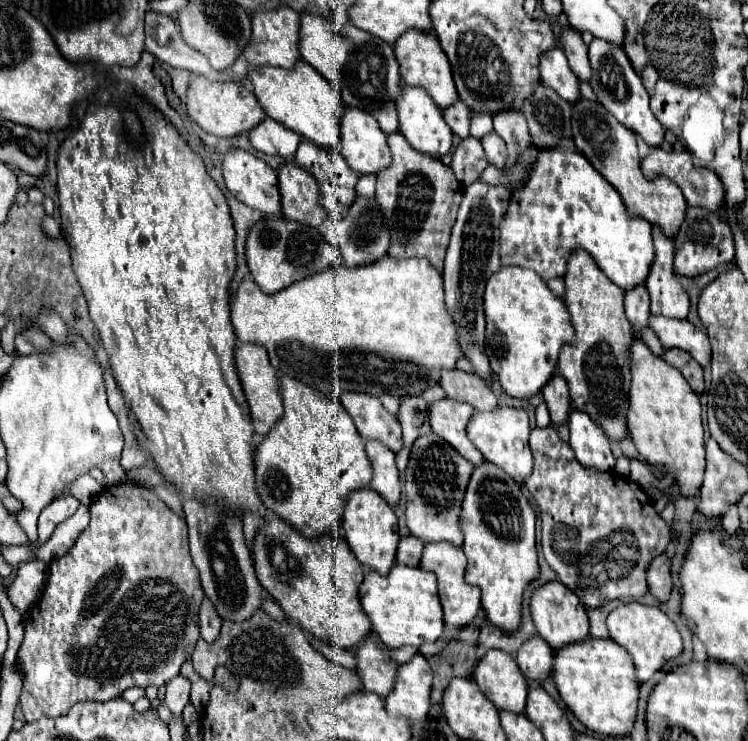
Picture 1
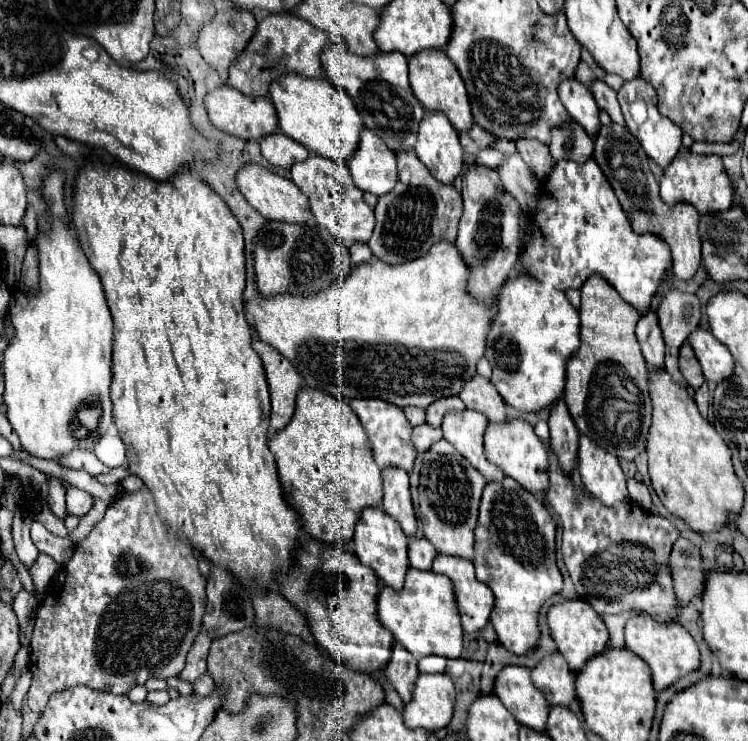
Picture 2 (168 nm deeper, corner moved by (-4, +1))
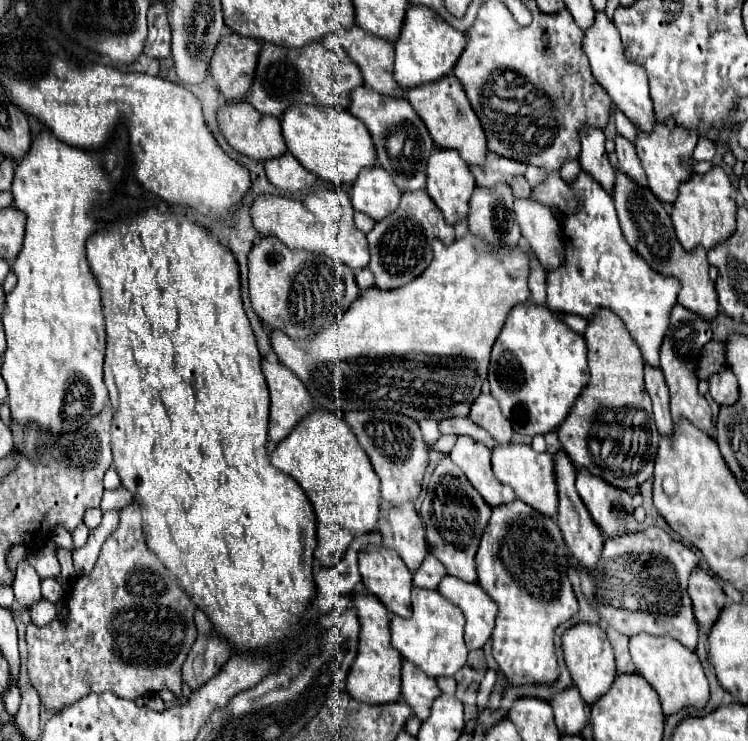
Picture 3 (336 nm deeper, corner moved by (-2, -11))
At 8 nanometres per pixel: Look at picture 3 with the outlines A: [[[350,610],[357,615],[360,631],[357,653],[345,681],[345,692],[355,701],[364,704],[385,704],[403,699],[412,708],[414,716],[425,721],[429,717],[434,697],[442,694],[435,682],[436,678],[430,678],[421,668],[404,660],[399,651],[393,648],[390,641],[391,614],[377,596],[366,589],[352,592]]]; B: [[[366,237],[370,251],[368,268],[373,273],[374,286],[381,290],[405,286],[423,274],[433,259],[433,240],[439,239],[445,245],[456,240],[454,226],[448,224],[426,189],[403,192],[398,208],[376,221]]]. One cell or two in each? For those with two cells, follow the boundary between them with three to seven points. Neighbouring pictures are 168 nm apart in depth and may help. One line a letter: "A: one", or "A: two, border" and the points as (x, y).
A: two, border (403, 659), (400, 667), (400, 698)
B: one

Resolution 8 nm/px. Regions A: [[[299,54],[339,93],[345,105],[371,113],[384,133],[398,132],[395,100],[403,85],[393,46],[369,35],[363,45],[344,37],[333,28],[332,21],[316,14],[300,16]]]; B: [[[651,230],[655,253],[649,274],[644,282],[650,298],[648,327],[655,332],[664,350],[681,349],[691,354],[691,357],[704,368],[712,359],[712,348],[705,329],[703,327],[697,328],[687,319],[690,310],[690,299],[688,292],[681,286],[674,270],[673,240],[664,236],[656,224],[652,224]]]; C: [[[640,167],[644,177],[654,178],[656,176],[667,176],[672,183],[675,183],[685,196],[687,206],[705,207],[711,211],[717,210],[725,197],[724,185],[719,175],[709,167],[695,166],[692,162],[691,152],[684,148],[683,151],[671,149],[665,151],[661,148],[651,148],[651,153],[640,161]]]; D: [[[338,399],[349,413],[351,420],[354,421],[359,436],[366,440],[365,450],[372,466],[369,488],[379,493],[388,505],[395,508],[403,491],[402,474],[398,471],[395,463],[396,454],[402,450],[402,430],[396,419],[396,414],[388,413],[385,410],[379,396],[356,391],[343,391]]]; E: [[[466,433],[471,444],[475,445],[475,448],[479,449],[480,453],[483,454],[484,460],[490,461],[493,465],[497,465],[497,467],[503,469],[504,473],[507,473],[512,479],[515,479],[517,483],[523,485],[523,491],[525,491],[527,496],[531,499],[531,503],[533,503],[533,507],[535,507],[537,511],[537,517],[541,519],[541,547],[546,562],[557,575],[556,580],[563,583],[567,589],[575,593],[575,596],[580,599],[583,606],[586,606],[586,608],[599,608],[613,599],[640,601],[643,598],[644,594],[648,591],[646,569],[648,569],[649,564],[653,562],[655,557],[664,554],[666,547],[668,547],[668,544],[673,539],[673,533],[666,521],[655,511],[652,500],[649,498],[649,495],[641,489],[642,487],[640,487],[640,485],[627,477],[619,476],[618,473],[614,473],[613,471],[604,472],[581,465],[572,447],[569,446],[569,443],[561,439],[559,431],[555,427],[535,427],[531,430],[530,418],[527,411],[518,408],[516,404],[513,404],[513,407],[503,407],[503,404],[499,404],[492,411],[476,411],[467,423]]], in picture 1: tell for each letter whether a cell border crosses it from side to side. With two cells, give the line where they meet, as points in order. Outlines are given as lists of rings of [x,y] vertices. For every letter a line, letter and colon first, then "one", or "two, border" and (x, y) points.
A: one
B: two, border (650, 314), (653, 313), (678, 319), (686, 318)
C: one
D: two, border (366, 440), (377, 439), (396, 453)
E: two, border (531, 430), (528, 436), (528, 446), (533, 466), (532, 470), (523, 480), (523, 484)

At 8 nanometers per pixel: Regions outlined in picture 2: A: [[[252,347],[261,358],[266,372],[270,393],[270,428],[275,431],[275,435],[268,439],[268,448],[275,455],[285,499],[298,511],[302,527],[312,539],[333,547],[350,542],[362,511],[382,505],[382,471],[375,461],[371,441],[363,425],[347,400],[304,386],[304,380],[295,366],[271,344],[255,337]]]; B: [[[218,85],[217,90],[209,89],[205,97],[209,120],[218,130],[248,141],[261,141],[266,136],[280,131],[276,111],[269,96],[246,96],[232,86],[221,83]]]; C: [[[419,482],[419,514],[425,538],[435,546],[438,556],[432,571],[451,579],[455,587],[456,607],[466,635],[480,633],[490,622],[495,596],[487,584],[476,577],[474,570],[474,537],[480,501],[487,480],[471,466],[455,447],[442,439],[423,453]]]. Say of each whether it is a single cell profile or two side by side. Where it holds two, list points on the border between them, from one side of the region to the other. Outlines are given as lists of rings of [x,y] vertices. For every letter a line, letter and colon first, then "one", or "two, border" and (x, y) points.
A: two, border (303, 386), (296, 393), (295, 407), (291, 419), (275, 432)
B: one
C: two, border (438, 554), (457, 555), (471, 561)

